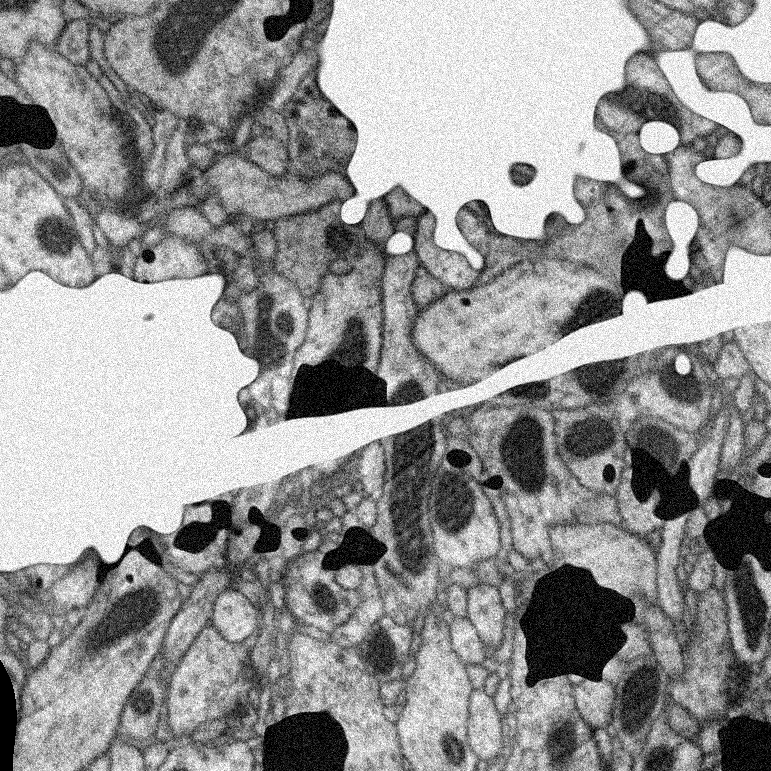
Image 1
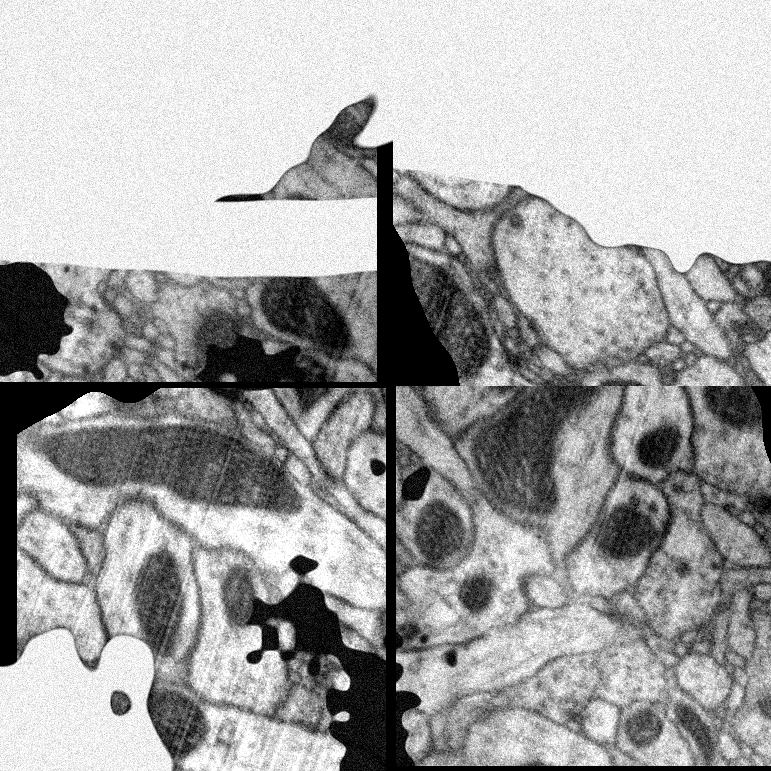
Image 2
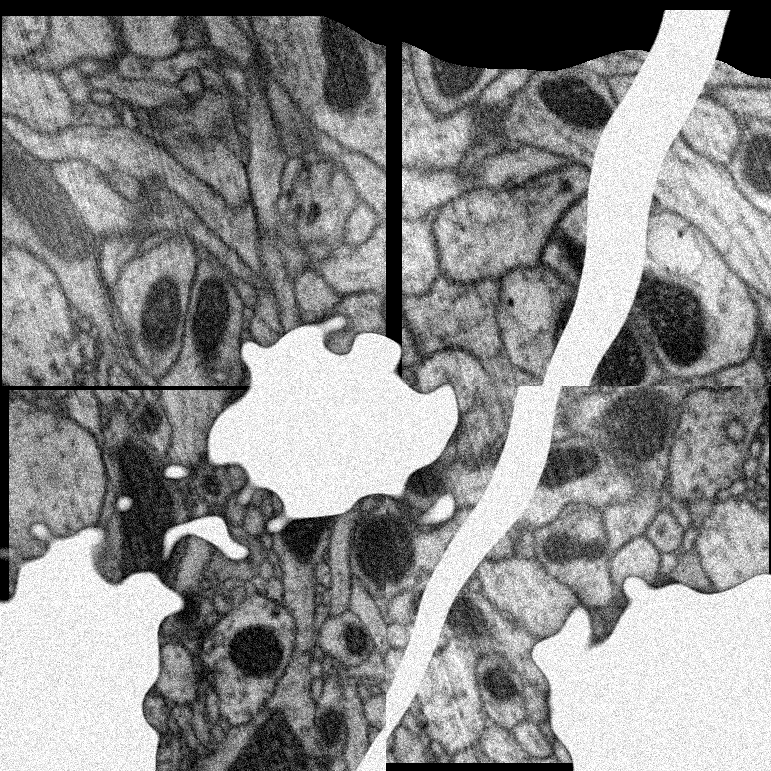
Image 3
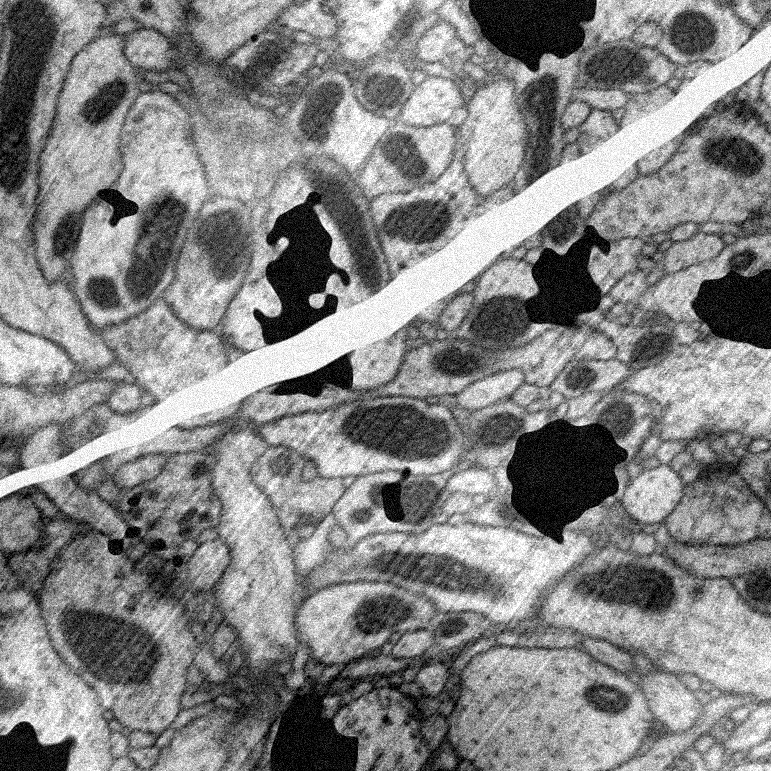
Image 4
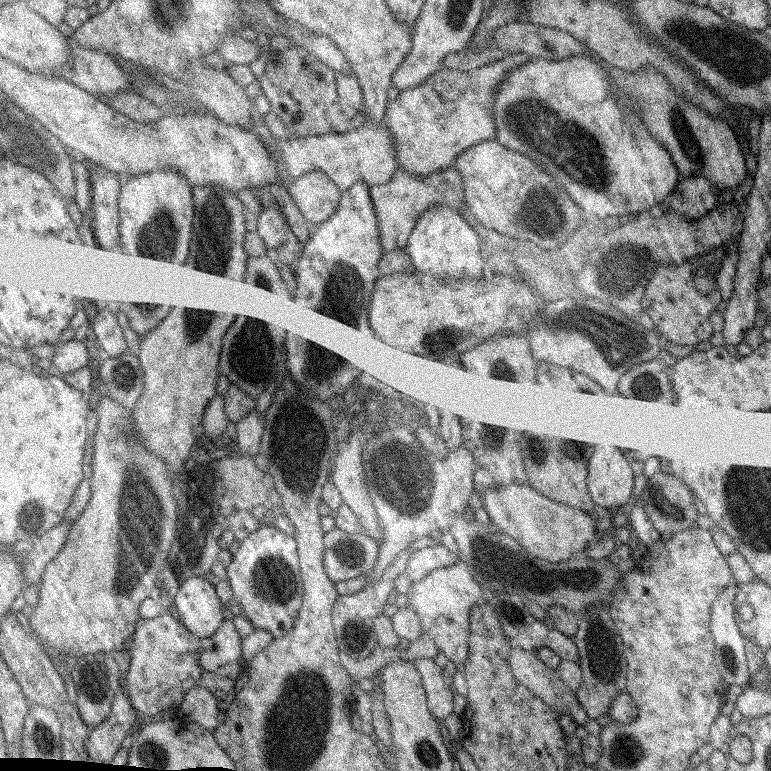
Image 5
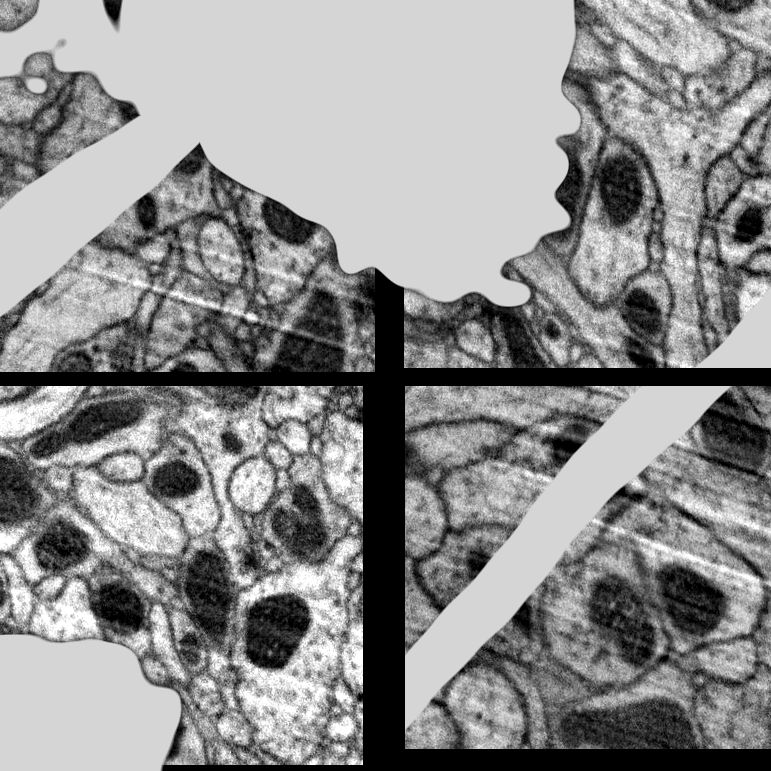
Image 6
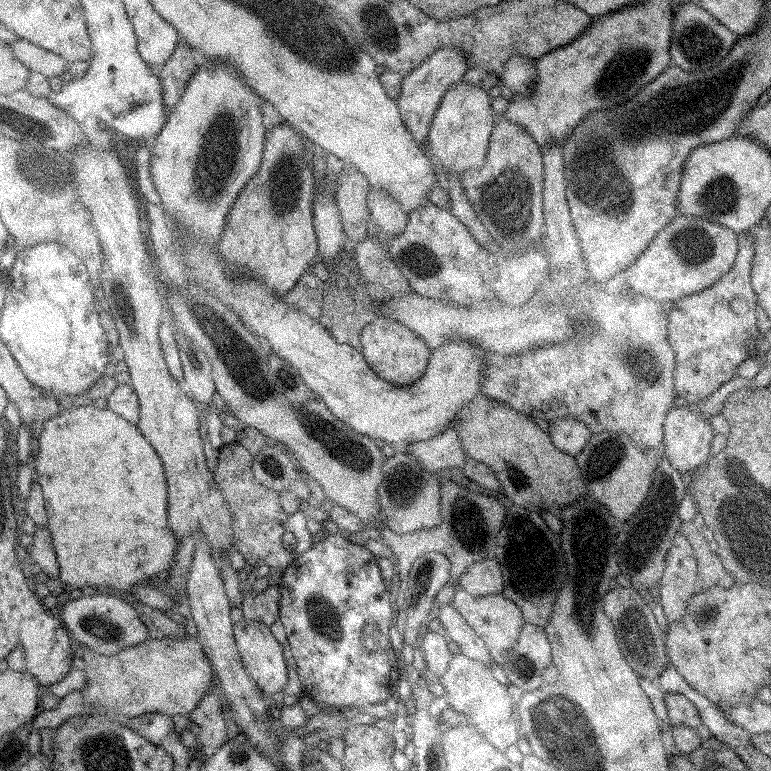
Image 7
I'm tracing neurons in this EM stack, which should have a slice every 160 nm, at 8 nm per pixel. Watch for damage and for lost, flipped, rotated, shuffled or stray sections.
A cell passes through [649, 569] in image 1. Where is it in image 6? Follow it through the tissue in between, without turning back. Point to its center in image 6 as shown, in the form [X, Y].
[126, 513]

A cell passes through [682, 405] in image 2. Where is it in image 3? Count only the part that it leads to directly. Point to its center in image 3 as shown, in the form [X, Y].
[700, 317]

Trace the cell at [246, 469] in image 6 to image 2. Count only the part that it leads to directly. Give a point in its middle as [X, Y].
[701, 676]

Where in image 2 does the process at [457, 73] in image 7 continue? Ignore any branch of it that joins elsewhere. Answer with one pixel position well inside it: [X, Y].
[353, 416]

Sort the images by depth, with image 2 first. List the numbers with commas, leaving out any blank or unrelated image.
2, 7, 6, 3, 5, 4, 1

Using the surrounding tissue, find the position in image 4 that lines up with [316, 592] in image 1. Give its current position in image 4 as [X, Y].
[610, 419]

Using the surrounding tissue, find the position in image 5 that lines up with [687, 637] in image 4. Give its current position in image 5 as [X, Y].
[78, 598]

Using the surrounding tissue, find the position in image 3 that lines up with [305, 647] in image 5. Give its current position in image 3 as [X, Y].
[286, 718]

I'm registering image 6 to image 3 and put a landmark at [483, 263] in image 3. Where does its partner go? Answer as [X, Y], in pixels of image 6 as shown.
[473, 532]

